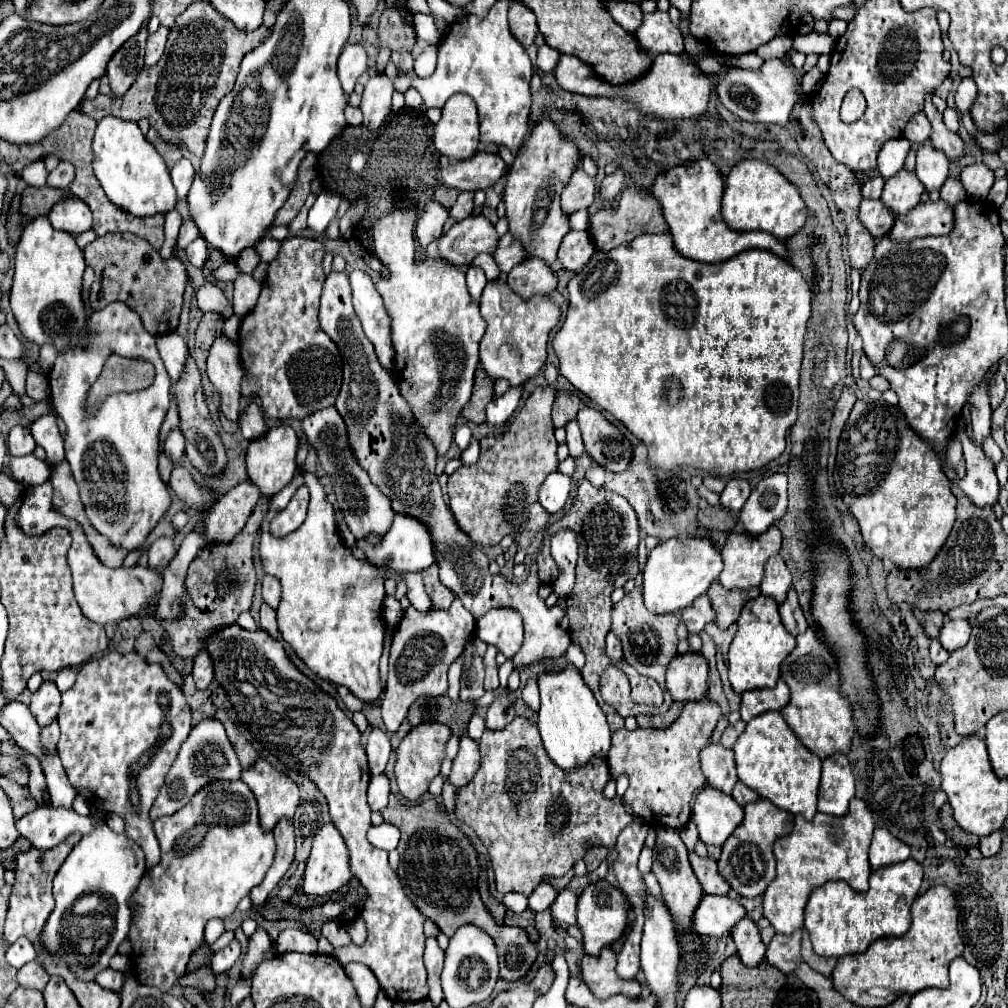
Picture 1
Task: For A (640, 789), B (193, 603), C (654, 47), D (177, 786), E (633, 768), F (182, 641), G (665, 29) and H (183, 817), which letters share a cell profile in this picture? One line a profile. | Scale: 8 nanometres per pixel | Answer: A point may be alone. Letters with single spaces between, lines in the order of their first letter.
A E
B F
C G
D
H

